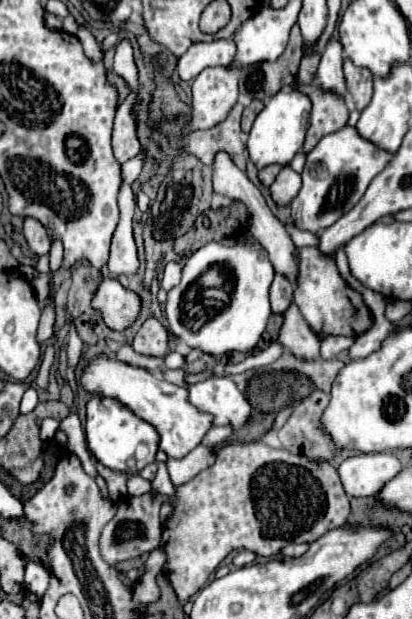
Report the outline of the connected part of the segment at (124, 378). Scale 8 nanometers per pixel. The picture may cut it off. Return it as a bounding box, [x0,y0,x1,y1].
[81,355,213,459]

